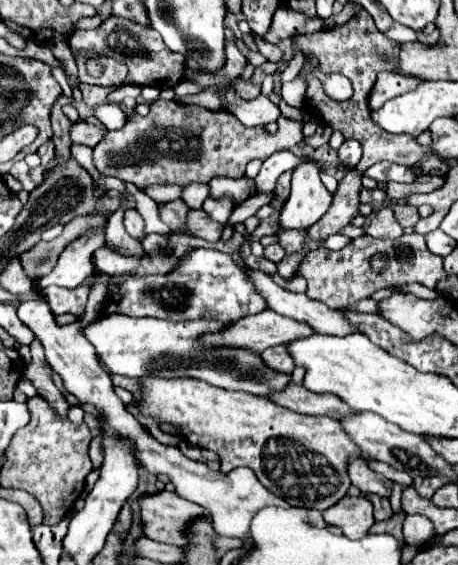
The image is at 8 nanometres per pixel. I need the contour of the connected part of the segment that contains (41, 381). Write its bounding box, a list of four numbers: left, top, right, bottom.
[24,338,70,416]

